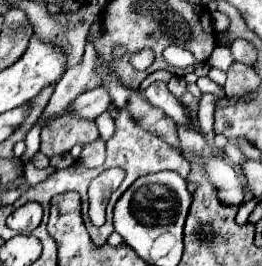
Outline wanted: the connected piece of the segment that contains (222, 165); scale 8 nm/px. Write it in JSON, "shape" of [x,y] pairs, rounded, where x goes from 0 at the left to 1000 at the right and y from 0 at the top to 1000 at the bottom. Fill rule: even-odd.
{"shape":[[[809,586],[794,602],[771,602],[771,624],[786,639],[794,684],[817,699],[824,714],[824,744],[847,767],[870,774],[908,774],[924,767],[931,744],[931,692],[924,677],[901,662],[901,639],[863,617],[840,586]]]}

